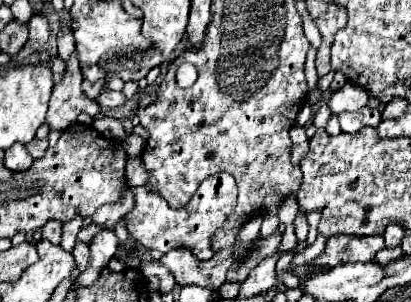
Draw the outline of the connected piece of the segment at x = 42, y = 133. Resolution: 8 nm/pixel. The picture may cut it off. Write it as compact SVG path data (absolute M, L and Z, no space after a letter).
M44 123L44 125L38 129L36 137L26 145L28 153L32 155L32 159L40 159L42 153L46 151L46 147L48 147L48 133L50 133L50 127L48 127L48 123Z

